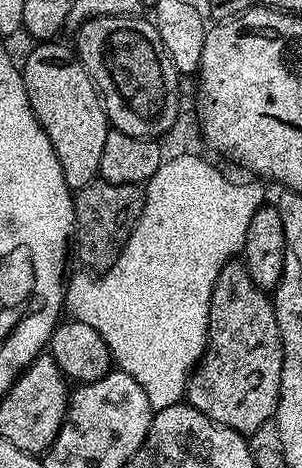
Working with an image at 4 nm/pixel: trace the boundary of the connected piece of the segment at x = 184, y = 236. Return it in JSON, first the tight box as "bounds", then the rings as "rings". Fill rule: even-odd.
{"bounds":[64,155,265,412],"rings":[[[187,155],[186,157],[178,157],[177,159],[165,159],[163,163],[160,164],[160,174],[155,175],[153,179],[150,180],[144,187],[144,208],[142,209],[142,217],[132,228],[132,235],[128,238],[128,243],[122,249],[122,253],[116,259],[116,262],[112,264],[111,267],[107,268],[103,272],[104,275],[101,279],[95,279],[92,274],[87,270],[80,271],[76,276],[69,278],[66,283],[66,290],[64,292],[64,306],[66,308],[67,314],[71,316],[71,318],[77,319],[78,321],[82,321],[86,325],[90,325],[90,329],[98,329],[98,333],[102,333],[102,341],[106,341],[106,345],[110,349],[110,353],[112,354],[112,362],[115,364],[119,370],[125,371],[126,373],[130,373],[130,377],[134,377],[134,381],[138,381],[138,385],[142,385],[142,389],[146,389],[146,397],[150,397],[150,405],[152,406],[153,412],[161,411],[162,409],[166,409],[170,405],[174,405],[175,403],[181,402],[185,398],[187,389],[188,389],[188,376],[191,375],[192,371],[195,369],[197,363],[200,362],[200,356],[204,354],[204,347],[208,344],[208,314],[210,313],[210,297],[212,296],[212,290],[214,289],[214,281],[218,281],[218,273],[222,273],[222,269],[229,261],[235,260],[237,256],[243,252],[244,242],[246,241],[246,229],[250,226],[250,217],[254,217],[254,213],[257,209],[265,202],[264,199],[264,191],[259,182],[253,181],[251,183],[231,183],[224,174],[220,172],[220,168],[215,167],[213,163],[207,163],[204,159],[199,159],[198,157],[190,157]]]}

